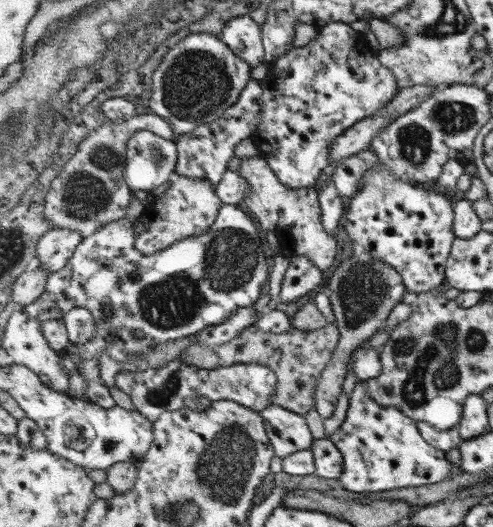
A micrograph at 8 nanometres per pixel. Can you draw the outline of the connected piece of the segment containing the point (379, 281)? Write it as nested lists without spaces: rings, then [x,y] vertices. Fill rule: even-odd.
[[[359,249],[343,257],[343,261],[330,276],[327,288],[331,291],[331,303],[336,315],[335,324],[340,328],[341,339],[340,346],[337,347],[332,361],[328,363],[317,384],[316,408],[324,418],[335,413],[348,365],[352,362],[352,353],[386,325],[394,307],[404,301],[404,295],[408,292],[403,276],[395,268],[391,268],[385,262],[373,260],[368,251]]]

